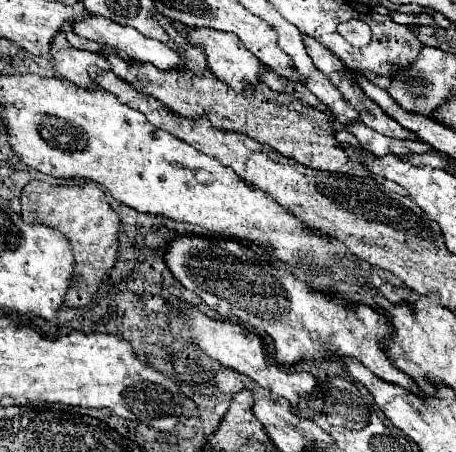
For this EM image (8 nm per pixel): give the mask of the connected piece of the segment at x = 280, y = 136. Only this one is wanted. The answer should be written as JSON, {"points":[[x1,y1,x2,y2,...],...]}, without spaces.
{"points":[[158,17,158,23,164,27,168,37,174,43,178,43,178,53,180,53,182,63,184,63,182,69,162,71,150,63,126,61,126,59,118,57,118,53,112,51,110,47,104,47,102,51,98,51,104,59,108,59,112,73,116,73,122,81,130,83,136,91,166,103,166,107,170,107,172,111,178,111,178,115,186,115,188,119,190,117,198,119,198,115,208,115,208,119,214,123,214,127,244,133,244,135,256,139,258,143,274,147,278,153,294,159,296,163,300,163,304,167,330,171,330,173,342,173,346,169,350,173,358,173,358,175,366,175,370,179,376,179,388,191,402,196,409,195,398,184,381,176,372,175,362,161,352,161,348,157,344,147,336,141,334,127,330,123,330,115,326,115,310,105,304,105,302,101,294,101,294,97,290,93,272,91,266,83,254,83,246,91,236,93,232,87,226,87,226,83,222,83,220,79,214,79,214,75,210,75,210,71,206,71,204,61,202,61,202,53,198,49,190,47,186,43,186,39,182,35,178,35,178,31,170,23,170,19]]}

